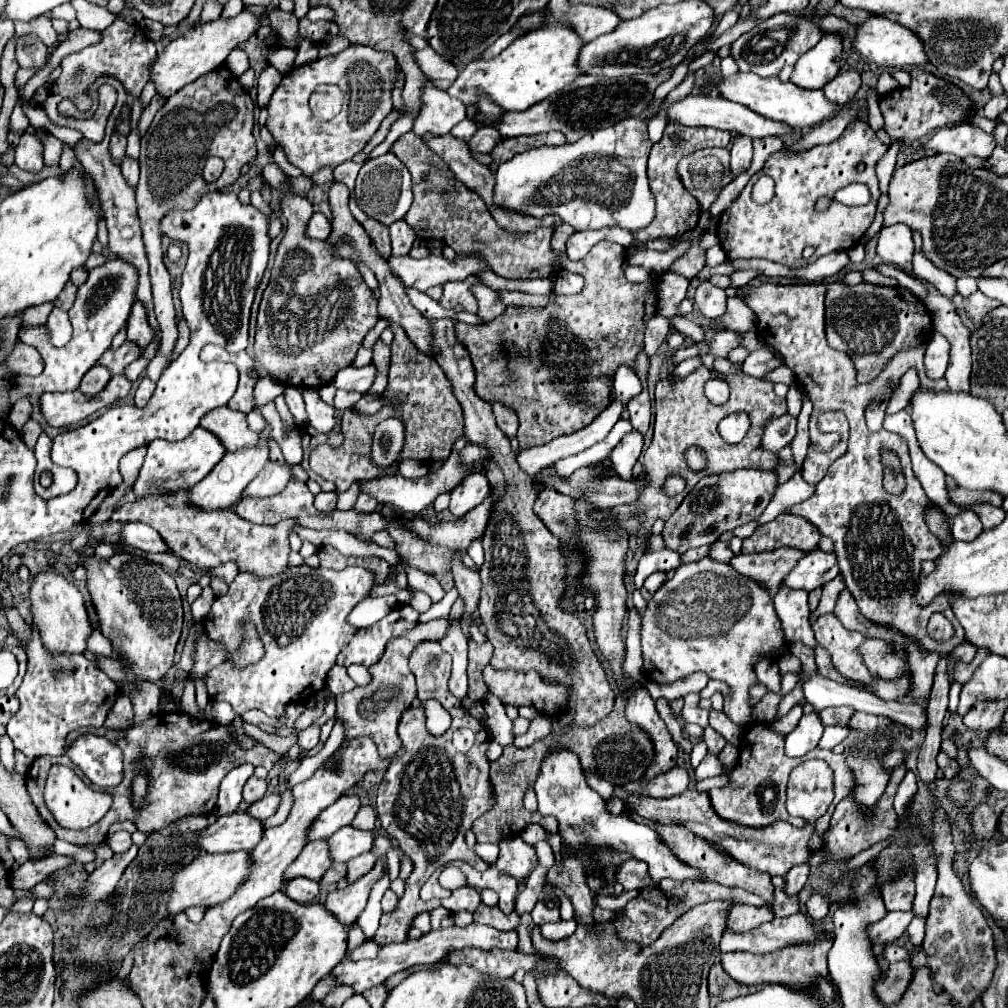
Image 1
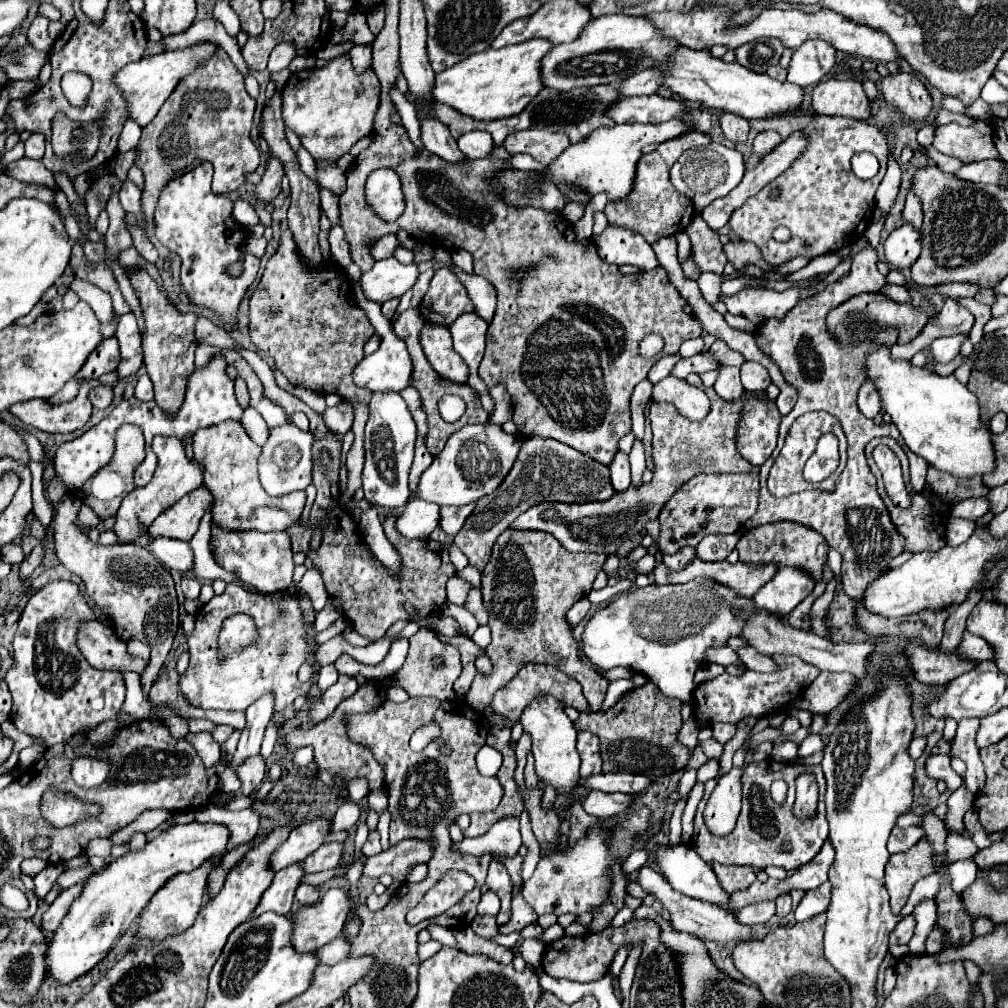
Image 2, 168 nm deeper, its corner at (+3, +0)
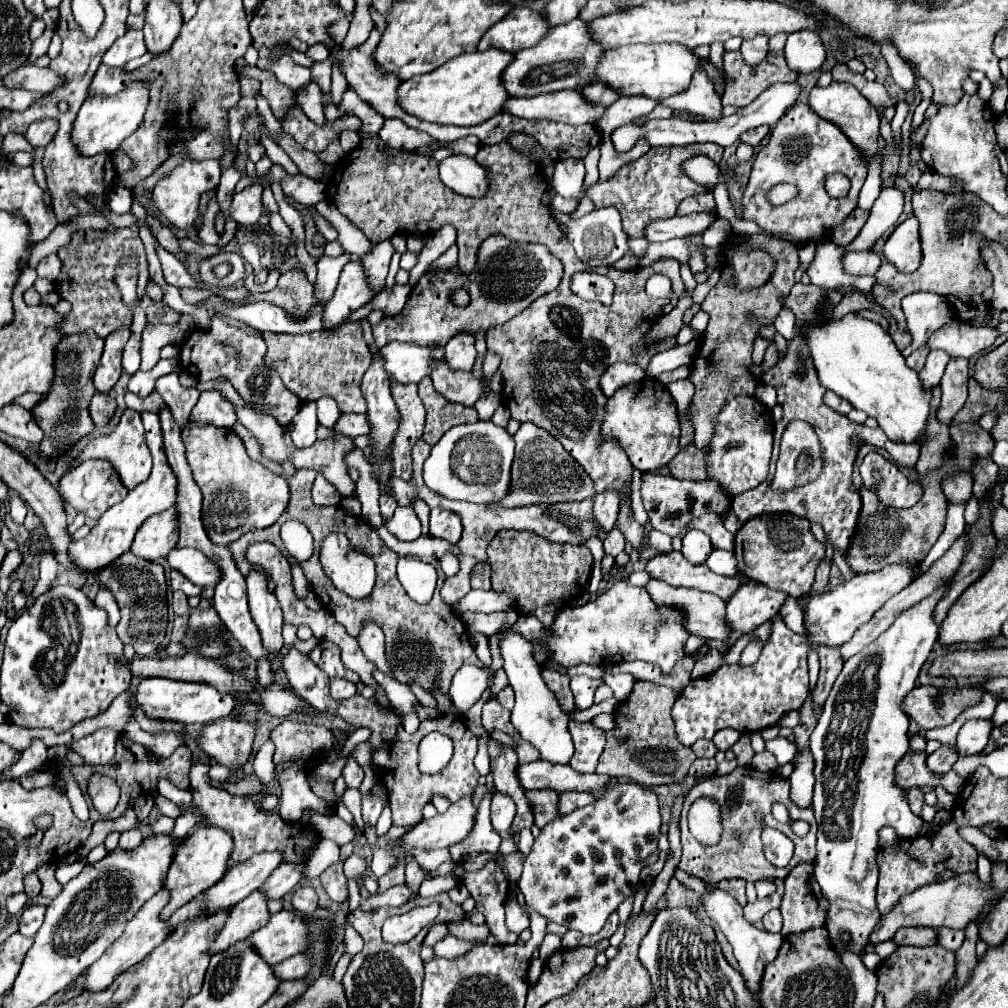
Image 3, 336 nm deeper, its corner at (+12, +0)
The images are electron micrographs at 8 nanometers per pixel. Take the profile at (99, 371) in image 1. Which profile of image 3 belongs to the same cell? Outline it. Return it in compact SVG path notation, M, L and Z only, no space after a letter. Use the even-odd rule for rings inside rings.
M94 394L90 400L90 416L94 420L94 424L102 426L108 422L108 418L114 414L116 410L116 402L112 396L108 394Z

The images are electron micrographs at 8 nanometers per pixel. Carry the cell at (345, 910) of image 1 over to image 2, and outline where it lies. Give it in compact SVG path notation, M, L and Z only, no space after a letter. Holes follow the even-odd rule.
M339 888L325 892L321 902L313 906L299 906L291 914L293 934L291 944L295 952L313 952L335 940L351 912L351 896Z

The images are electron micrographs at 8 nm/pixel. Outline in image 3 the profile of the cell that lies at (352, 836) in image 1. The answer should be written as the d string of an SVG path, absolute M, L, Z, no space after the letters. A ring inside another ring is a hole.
M284 862L270 874L270 878L264 882L262 890L266 892L266 896L270 900L282 898L300 884L300 880L304 878L304 870L306 870L306 862L302 862L302 864L286 864Z

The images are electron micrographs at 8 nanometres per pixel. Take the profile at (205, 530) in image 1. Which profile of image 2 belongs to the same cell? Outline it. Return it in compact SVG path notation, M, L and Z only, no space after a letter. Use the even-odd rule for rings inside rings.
M211 526L211 546L215 548L217 564L235 572L241 580L253 584L263 594L281 592L293 586L293 552L287 532L223 532Z

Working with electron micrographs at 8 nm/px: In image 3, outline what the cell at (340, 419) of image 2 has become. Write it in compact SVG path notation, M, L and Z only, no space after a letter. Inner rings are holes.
M340 414L340 418L334 424L334 432L342 432L344 436L360 436L360 434L368 434L370 426L364 414Z

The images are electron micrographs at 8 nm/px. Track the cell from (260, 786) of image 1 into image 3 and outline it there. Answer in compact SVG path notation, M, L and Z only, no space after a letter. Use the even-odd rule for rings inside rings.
M236 718L224 720L226 722L212 722L206 726L198 736L198 742L208 756L236 772L250 760L256 726L252 722L238 722Z

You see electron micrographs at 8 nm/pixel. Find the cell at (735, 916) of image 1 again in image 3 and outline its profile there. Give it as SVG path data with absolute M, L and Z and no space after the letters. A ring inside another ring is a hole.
M770 894L770 896L766 896L764 900L756 900L756 902L748 902L746 906L744 906L744 916L746 916L746 920L750 922L750 924L756 924L758 920L762 920L762 916L766 914L766 912L770 912L772 908L778 908L780 906L780 894Z

